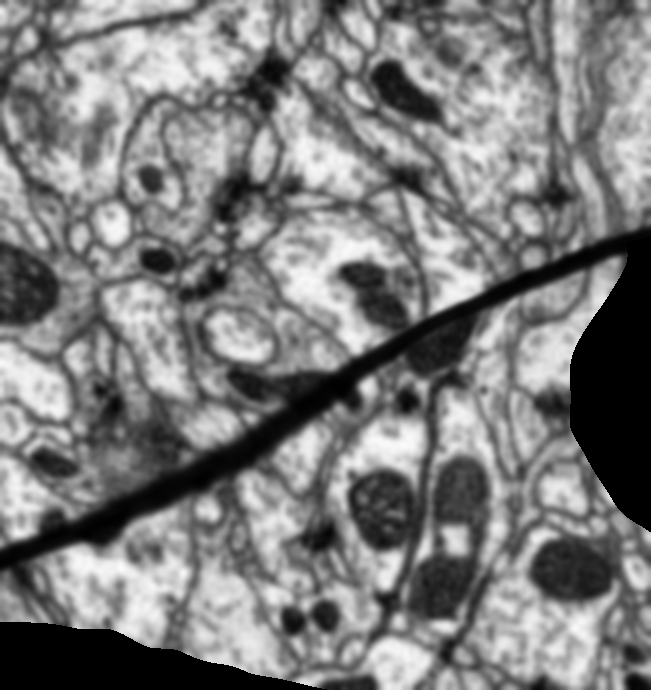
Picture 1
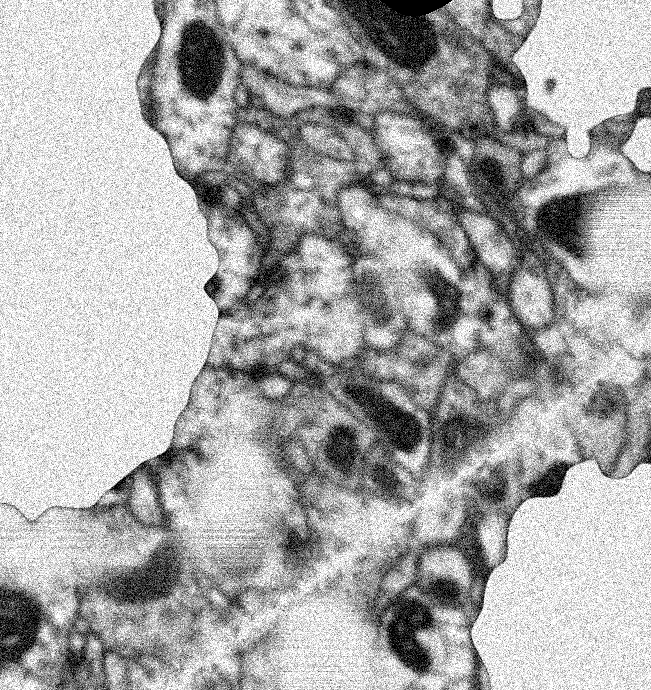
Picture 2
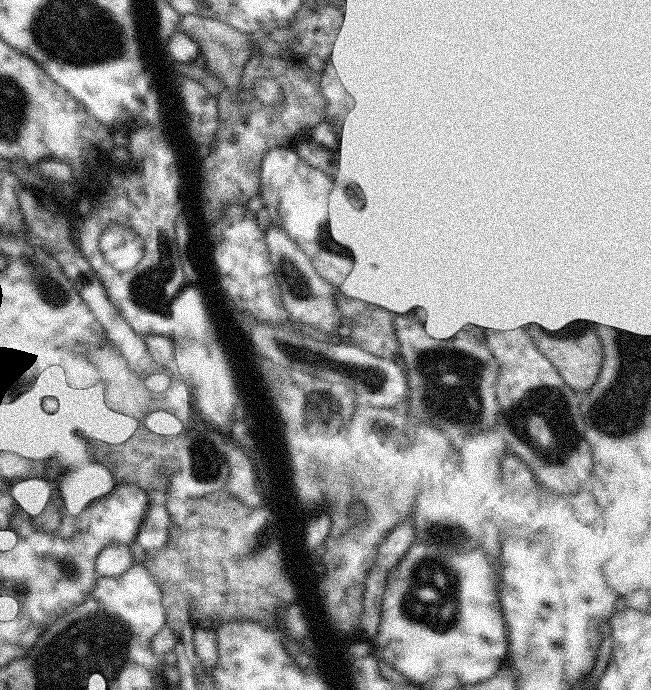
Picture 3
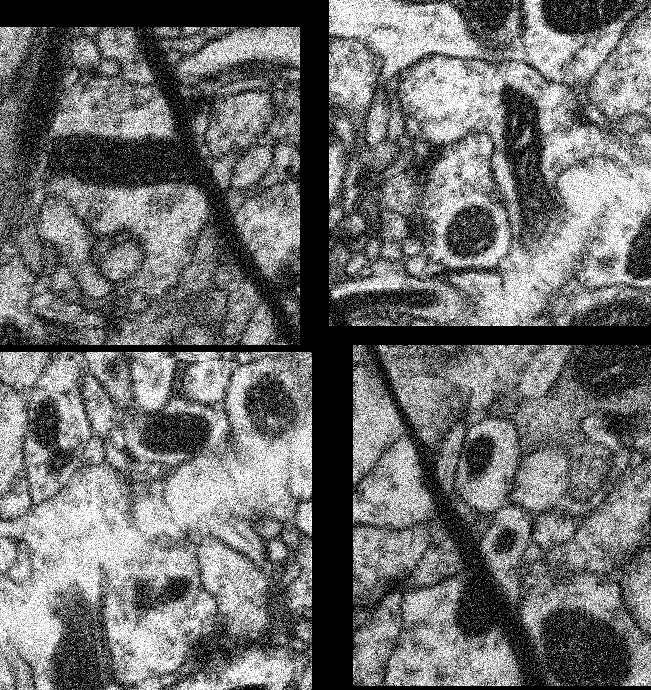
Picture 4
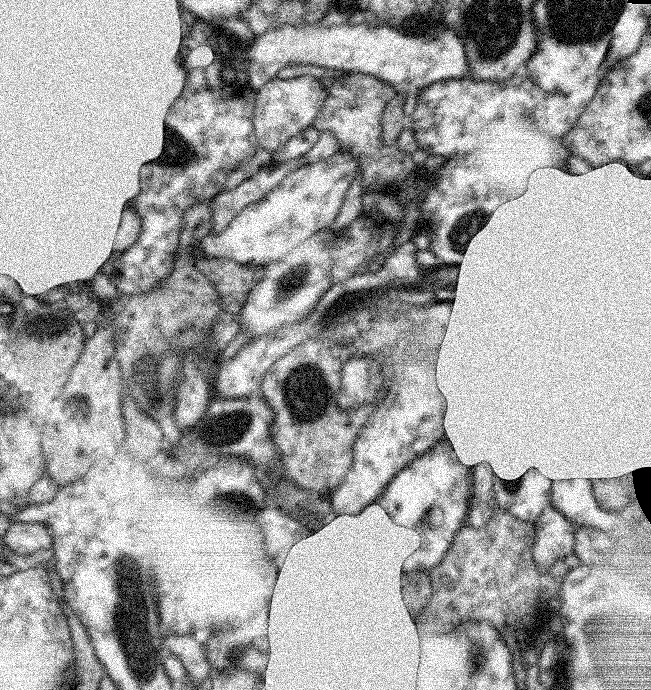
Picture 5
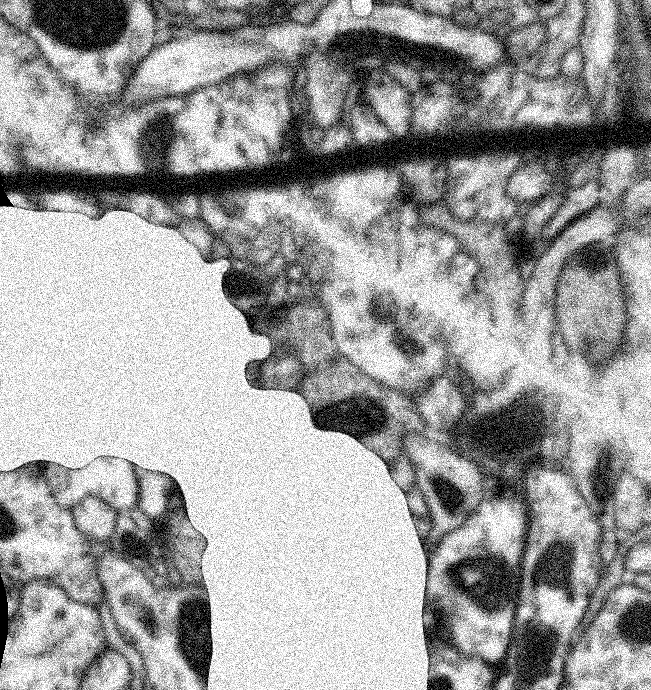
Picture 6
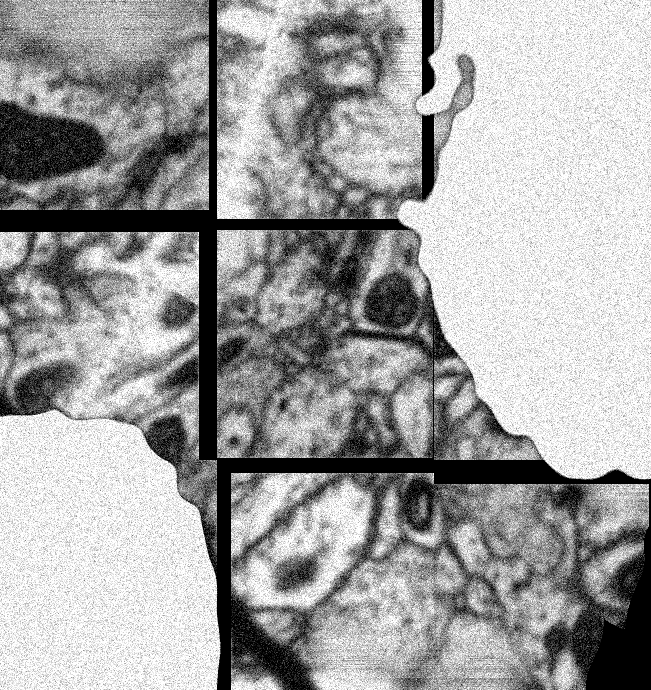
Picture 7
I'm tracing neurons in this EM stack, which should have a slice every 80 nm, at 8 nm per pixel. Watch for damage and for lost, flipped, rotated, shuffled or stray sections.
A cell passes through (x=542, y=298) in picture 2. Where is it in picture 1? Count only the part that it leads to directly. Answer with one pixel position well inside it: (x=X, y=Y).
(x=528, y=219)

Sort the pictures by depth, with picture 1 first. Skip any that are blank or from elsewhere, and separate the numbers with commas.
1, 6, 4, 5, 7, 3, 2

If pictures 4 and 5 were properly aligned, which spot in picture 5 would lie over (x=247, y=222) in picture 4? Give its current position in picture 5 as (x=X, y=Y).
(x=288, y=193)

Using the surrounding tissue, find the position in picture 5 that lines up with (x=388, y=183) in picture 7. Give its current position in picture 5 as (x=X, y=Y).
(x=471, y=147)

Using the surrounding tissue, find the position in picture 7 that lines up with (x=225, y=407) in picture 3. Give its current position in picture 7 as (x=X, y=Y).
(x=383, y=436)

